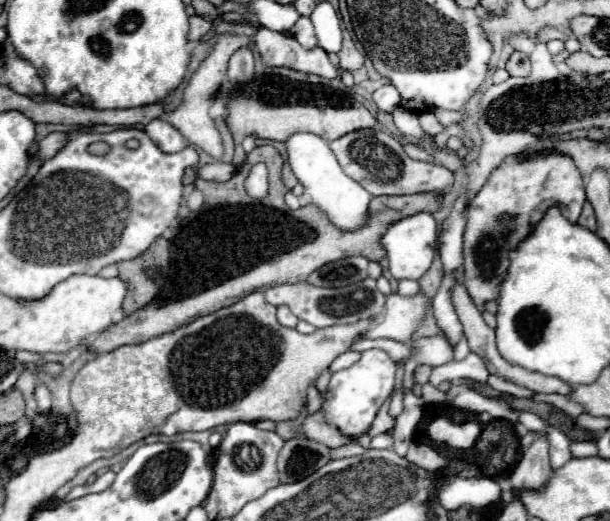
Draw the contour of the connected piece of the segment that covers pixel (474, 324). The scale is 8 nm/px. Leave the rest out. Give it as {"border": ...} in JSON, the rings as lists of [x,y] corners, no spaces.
{"border":[[[455,285],[455,289],[453,289],[453,303],[455,303],[457,315],[459,315],[461,323],[463,323],[463,329],[465,329],[465,335],[467,335],[467,339],[469,339],[471,351],[477,353],[477,355],[485,361],[487,369],[489,369],[493,375],[497,375],[497,377],[501,377],[501,379],[505,379],[505,381],[511,381],[511,383],[529,387],[529,389],[533,389],[533,391],[537,391],[537,393],[561,393],[561,395],[567,395],[567,393],[571,391],[571,387],[569,387],[565,381],[557,379],[557,377],[545,377],[543,373],[533,373],[533,371],[529,371],[529,369],[521,369],[519,365],[509,365],[509,361],[505,361],[505,359],[501,357],[501,353],[497,353],[495,329],[491,329],[491,327],[485,323],[483,315],[481,315],[479,309],[473,305],[473,301],[471,301],[471,297],[467,295],[467,291],[463,289],[463,285]]]}

